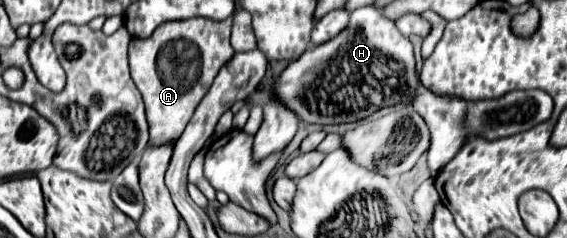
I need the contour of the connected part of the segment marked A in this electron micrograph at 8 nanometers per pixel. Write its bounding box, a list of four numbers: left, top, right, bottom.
[129,17,235,143]

